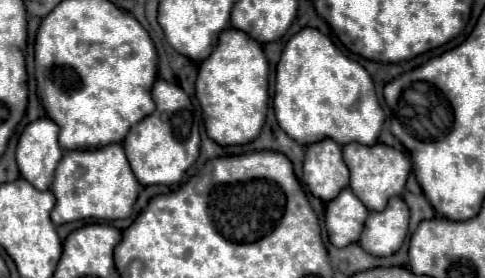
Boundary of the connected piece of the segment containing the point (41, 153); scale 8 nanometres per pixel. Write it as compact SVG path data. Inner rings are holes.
M41 117L25 127L17 145L17 165L35 189L47 191L53 181L53 171L63 149L57 143L59 127L49 117Z

